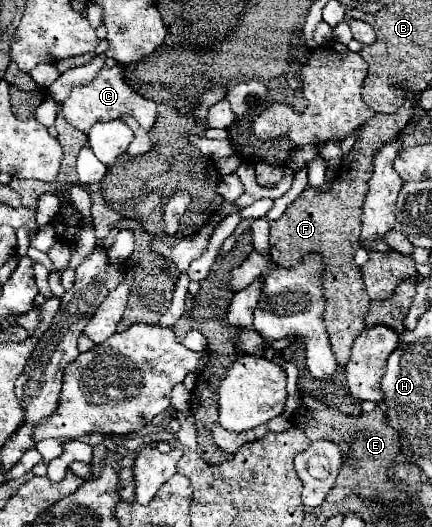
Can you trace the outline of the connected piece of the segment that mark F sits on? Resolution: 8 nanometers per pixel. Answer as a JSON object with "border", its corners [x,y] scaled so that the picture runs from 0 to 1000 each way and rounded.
{"border":[[[940,190],[931,205],[912,216],[870,216],[833,243],[833,266],[801,292],[782,342],[773,345],[764,364],[704,361],[690,380],[681,380],[653,414],[625,421],[625,482],[644,505],[671,509],[671,501],[690,497],[713,478],[745,478],[755,493],[755,512],[745,520],[750,531],[750,562],[755,562],[755,592],[750,615],[759,626],[759,641],[769,664],[778,672],[782,691],[801,691],[810,679],[810,657],[819,641],[843,626],[843,596],[852,588],[856,565],[843,546],[838,516],[819,497],[819,478],[833,471],[833,410],[843,372],[852,364],[852,342],[861,334],[861,304],[866,288],[898,266],[912,266],[958,220],[958,190]]]}

